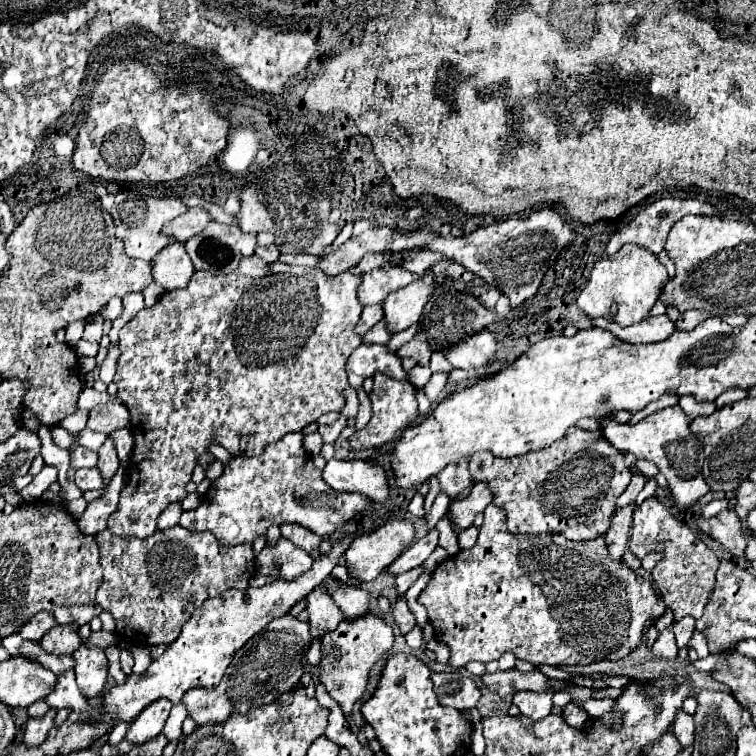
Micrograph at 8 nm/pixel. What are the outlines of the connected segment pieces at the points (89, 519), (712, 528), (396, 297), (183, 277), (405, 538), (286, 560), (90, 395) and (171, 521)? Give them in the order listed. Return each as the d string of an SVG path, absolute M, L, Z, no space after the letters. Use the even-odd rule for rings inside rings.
M122 462L118 468L118 474L114 474L114 478L106 486L104 494L98 496L94 502L90 502L86 512L78 518L78 526L84 534L96 536L98 532L106 530L108 518L118 508L120 492L126 486L126 474L128 474L128 462Z
M726 508L712 518L698 518L700 532L708 534L716 542L720 542L734 558L744 556L744 548L748 538L742 534L742 522L734 508Z
M428 268L420 278L416 278L402 290L390 292L384 300L384 320L388 322L388 330L400 332L416 324L436 286L436 276Z
M170 242L154 256L154 280L166 290L186 286L192 274L194 266L182 242Z
M390 518L386 524L382 524L378 530L370 532L370 534L360 534L354 538L354 542L350 544L350 548L346 550L344 558L348 562L348 572L350 576L356 576L360 582L372 582L382 568L390 566L414 540L414 526L408 520L398 520L398 518Z
M278 538L272 544L266 544L264 550L256 556L256 570L264 576L284 578L292 580L294 576L308 570L312 564L312 558L306 550L298 550L292 542L286 542L286 538Z
M84 388L82 394L80 394L80 400L78 400L78 408L86 408L86 410L92 410L94 406L98 404L106 404L106 402L120 402L122 400L118 396L110 396L108 392L96 392L94 388Z
M172 502L172 504L158 516L158 528L170 528L170 526L176 526L180 514L182 514L180 504Z

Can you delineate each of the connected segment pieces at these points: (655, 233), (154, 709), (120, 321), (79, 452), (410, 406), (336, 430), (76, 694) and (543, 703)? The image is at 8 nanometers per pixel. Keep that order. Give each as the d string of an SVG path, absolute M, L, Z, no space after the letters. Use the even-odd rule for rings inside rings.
M662 198L658 202L654 202L652 206L648 206L646 210L642 210L632 222L628 222L622 230L618 230L608 246L606 246L606 254L614 254L616 250L620 250L620 246L624 246L626 242L634 242L634 244L640 244L642 248L646 248L648 252L652 254L660 254L662 248L664 248L664 242L666 242L666 236L670 232L670 228L686 214L716 214L716 216L722 216L722 218L730 218L732 214L718 214L716 208L712 208L712 204L708 202L700 202L700 200L682 200L682 198Z
M166 698L152 702L132 722L132 726L130 726L128 734L126 734L126 740L132 742L132 744L144 744L144 742L156 738L162 732L164 724L166 724L170 708L172 708L172 702L166 700Z
M132 292L132 294L124 296L122 302L124 302L124 310L122 310L122 314L114 320L112 330L110 330L110 340L112 340L112 344L118 342L118 332L122 330L122 326L124 326L130 318L134 318L134 316L138 314L138 310L144 308L144 298L142 298L142 294L138 294L138 292Z
M76 446L70 454L70 464L74 470L78 468L94 468L98 462L98 454L94 450L88 450L84 446Z
M376 372L374 374L374 388L368 396L370 396L374 414L362 430L356 430L350 436L350 446L354 450L378 448L390 440L396 440L408 426L416 424L416 420L420 416L418 414L418 402L416 402L416 388L410 382L398 382L394 378L386 378L382 372Z
M340 416L334 424L328 424L328 426L320 426L318 428L318 434L324 438L324 442L336 442L336 438L340 436L340 432L346 428L346 418Z
M66 670L66 674L58 674L58 686L44 698L44 702L52 708L72 708L74 712L88 712L88 702L82 698L82 692L78 690L76 678L72 670Z
M552 690L542 692L516 692L514 704L520 708L520 714L530 720L542 720L552 710Z

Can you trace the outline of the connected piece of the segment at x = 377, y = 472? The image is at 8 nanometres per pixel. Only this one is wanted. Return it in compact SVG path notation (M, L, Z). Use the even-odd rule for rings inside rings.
M330 460L322 470L324 482L338 492L366 494L374 502L384 502L388 496L388 482L380 466L364 460Z

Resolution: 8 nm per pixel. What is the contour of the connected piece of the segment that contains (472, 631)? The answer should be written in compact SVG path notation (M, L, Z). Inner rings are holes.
M494 504L488 505L484 511L484 521L476 546L472 546L470 550L460 550L456 556L450 556L448 560L438 564L438 568L430 574L430 582L420 592L418 602L428 610L428 620L434 626L436 640L448 644L450 654L452 654L450 666L454 666L454 668L464 668L470 660L478 660L478 662L498 660L504 652L512 652L516 658L528 660L534 666L540 666L540 664L574 666L574 664L594 664L600 660L618 662L618 660L626 658L636 646L640 646L644 642L646 628L652 626L666 612L666 606L660 602L658 592L654 590L652 582L648 578L636 576L636 572L630 570L630 566L624 560L614 562L606 550L604 538L596 538L590 542L572 542L572 540L564 538L562 534L524 534L524 538L522 538L522 536L508 532L506 512Z

